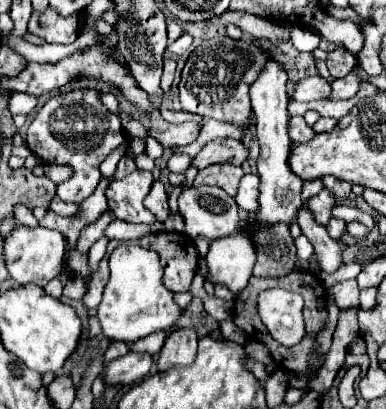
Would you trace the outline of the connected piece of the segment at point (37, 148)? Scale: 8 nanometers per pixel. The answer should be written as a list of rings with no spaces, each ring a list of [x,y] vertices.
[[[75,89],[71,93],[59,93],[51,97],[33,123],[27,129],[27,147],[43,163],[69,165],[73,175],[57,185],[57,195],[63,201],[75,203],[89,197],[99,185],[99,165],[105,157],[125,143],[123,125],[119,115],[107,111],[99,103],[99,93],[95,89]]]

